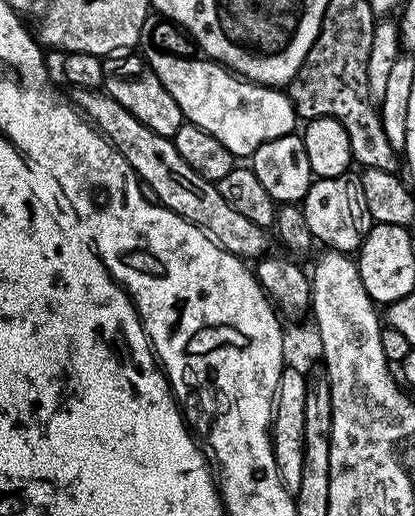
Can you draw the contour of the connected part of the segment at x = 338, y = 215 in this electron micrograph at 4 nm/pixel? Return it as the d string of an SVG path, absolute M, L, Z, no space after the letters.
M357 174L314 179L305 195L303 211L314 241L334 252L356 253L371 227L367 198L363 198L361 178Z

